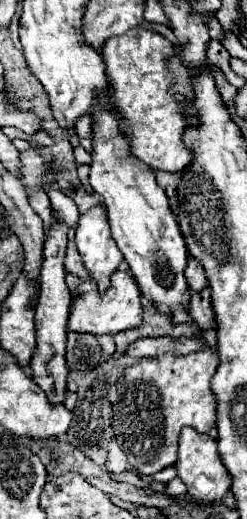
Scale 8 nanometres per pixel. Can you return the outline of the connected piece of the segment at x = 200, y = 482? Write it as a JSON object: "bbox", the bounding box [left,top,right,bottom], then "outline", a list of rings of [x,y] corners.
{"bbox":[175,427,231,503],"outline":[[[183,427],[179,435],[179,459],[175,463],[177,475],[187,485],[187,495],[197,503],[215,503],[221,501],[221,497],[231,487],[231,477],[219,457],[217,441],[209,435],[195,433],[191,427]]]}

